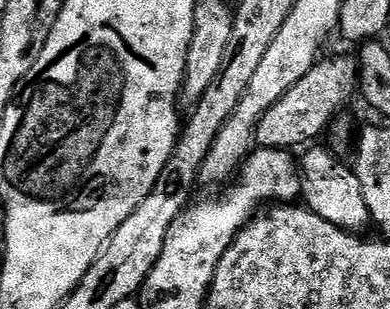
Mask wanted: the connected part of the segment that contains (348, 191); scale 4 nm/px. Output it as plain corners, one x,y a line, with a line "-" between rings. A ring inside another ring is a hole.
310,147
300,157
300,172
302,174
301,196
306,197
305,208
320,215
320,219
328,219
341,229
362,231
365,225
371,224
368,203
364,203
364,191
360,191
360,179
356,179
353,168
341,161
337,152
-
330,152
330,153
329,153
-
338,156
338,157
337,157

